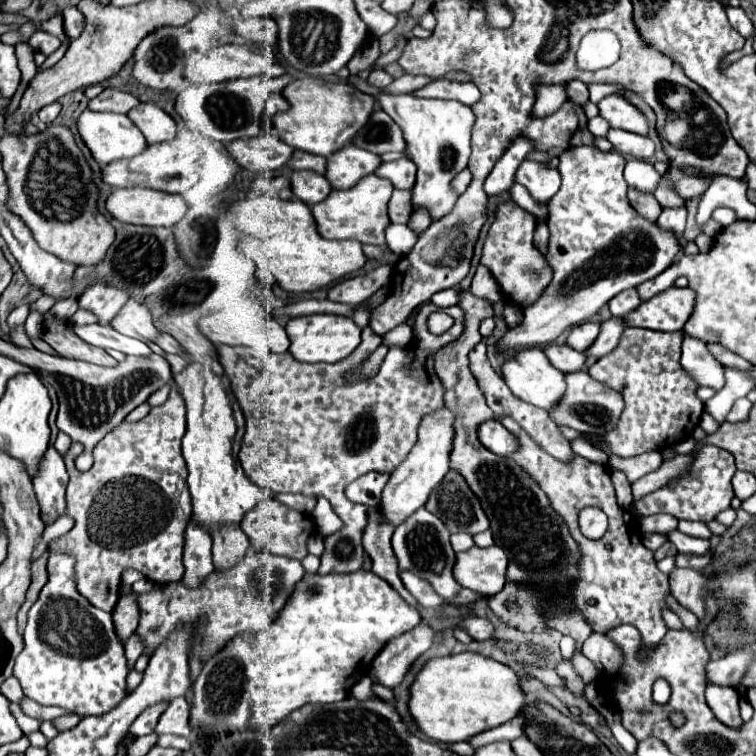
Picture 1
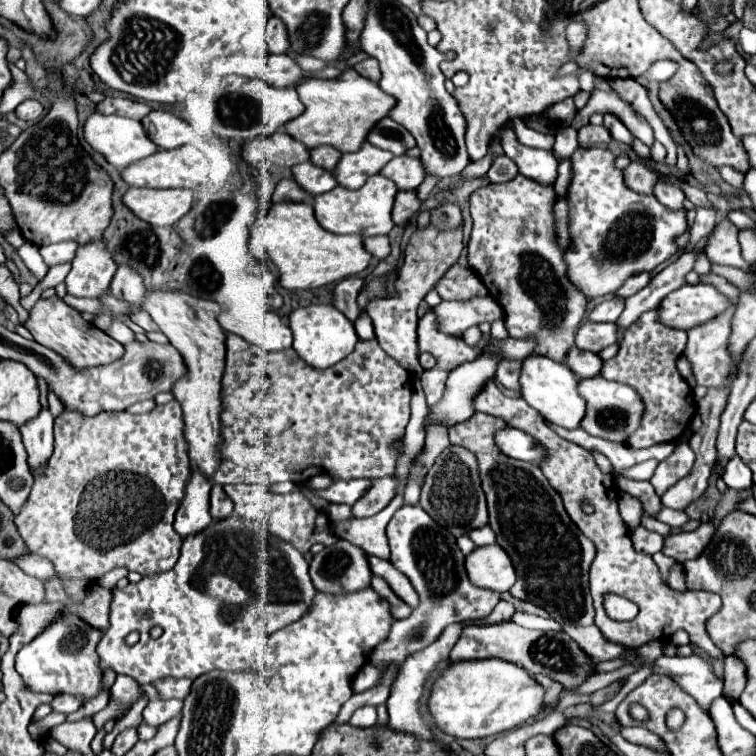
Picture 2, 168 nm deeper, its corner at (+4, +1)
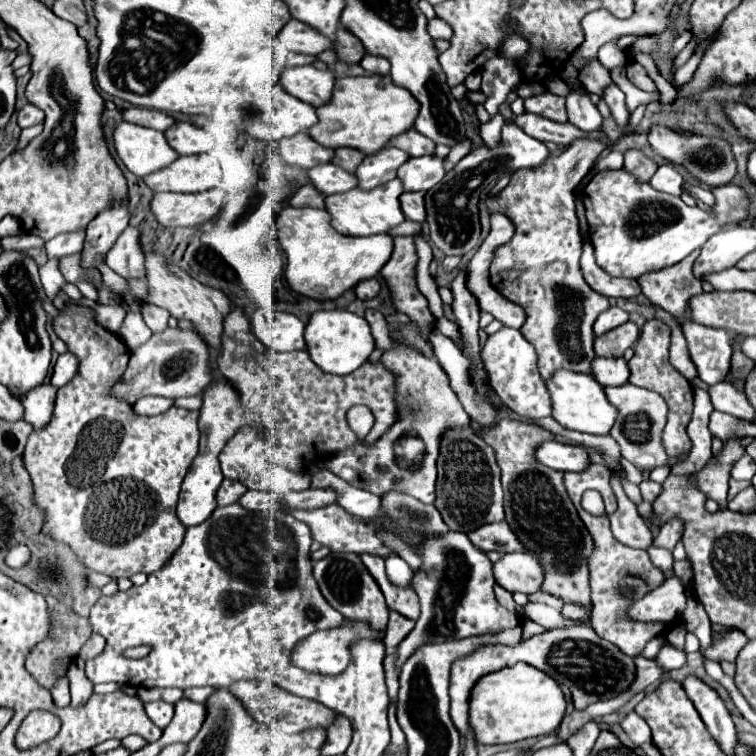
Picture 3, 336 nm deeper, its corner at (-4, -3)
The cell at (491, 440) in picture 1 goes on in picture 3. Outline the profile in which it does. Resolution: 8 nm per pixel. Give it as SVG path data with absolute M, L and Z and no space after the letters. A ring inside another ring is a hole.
M548 440L542 446L536 448L536 458L544 466L550 466L560 472L580 472L590 464L588 452L584 446L574 446L574 444L564 444L556 440Z

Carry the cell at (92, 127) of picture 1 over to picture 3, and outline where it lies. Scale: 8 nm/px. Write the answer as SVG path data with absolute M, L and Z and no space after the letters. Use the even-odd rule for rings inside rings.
M120 122L114 128L114 148L124 166L136 176L146 176L162 170L178 156L168 146L162 132L130 122Z

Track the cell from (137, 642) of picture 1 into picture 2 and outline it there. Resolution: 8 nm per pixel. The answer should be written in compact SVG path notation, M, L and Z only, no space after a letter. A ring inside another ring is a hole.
M118 676L110 692L112 692L112 696L110 696L108 706L92 717L92 722L96 730L98 730L98 734L95 735L92 744L90 744L94 754L102 752L102 738L106 735L106 732L103 730L104 724L110 719L124 716L128 712L128 708L130 708L130 702L136 702L144 694L142 686L134 678L130 678L130 676Z

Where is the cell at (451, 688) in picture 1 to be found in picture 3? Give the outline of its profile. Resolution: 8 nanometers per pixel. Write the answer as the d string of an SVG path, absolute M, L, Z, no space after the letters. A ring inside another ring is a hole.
M518 662L510 668L482 676L470 694L470 728L478 744L512 744L534 736L552 734L566 712L560 686L542 670Z

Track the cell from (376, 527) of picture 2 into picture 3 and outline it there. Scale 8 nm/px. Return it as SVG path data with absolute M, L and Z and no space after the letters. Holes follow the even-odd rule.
M394 552L390 556L386 556L386 574L388 574L390 582L394 582L398 586L410 586L412 568Z

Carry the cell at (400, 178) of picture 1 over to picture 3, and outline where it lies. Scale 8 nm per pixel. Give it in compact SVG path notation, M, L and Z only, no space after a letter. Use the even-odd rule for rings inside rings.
M420 156L420 158L408 158L402 168L398 168L398 178L404 184L406 192L418 192L418 190L430 190L444 178L444 160L436 156Z

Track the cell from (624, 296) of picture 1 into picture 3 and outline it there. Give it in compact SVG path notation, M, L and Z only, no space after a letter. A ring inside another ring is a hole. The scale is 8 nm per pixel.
M612 306L612 308L608 308L606 312L602 312L596 318L596 322L594 322L594 334L600 336L600 334L604 334L604 332L608 332L608 330L624 324L624 322L628 322L628 312L624 312L622 308Z

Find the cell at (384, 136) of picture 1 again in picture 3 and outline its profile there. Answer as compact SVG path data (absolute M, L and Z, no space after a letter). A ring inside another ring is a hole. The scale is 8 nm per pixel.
M410 128L408 132L402 132L402 136L394 136L394 140L390 140L390 144L396 148L402 148L404 152L408 152L408 156L424 156L424 154L434 152L434 142L426 136L422 136L414 128Z

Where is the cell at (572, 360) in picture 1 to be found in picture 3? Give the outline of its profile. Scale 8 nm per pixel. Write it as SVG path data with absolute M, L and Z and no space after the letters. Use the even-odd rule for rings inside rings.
M594 358L592 376L602 386L622 386L628 382L630 370L624 358Z

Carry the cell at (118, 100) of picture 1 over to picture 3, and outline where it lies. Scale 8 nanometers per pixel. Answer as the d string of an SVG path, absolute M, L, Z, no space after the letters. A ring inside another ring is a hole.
M138 106L122 110L122 118L126 122L138 124L138 126L146 126L146 128L154 128L154 130L160 130L160 132L164 132L168 126L172 126L176 122L166 112L150 110L150 108L138 108Z

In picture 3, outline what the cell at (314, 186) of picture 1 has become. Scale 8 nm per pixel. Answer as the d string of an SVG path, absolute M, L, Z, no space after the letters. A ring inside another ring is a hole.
M332 162L310 168L308 178L314 184L314 188L318 188L318 192L322 192L324 196L348 192L348 190L356 188L356 184L358 184L356 176L352 176L350 172L344 172L340 166L332 164Z

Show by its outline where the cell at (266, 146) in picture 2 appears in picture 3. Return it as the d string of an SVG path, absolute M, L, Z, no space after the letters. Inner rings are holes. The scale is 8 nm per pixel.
M308 134L290 136L290 138L282 140L282 142L278 142L278 150L280 150L280 156L284 158L286 164L300 166L304 170L314 168L318 164L326 164L334 156L332 148L320 146Z

